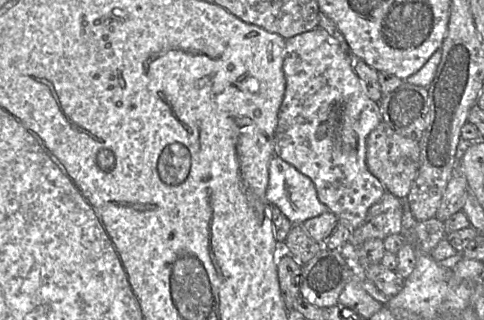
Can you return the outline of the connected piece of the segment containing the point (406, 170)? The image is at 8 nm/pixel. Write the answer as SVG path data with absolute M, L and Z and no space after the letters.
M381 121L367 138L366 163L369 171L379 179L387 192L405 200L419 172L420 144L394 132Z

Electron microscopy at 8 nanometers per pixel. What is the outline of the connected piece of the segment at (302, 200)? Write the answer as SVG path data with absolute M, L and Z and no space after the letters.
M273 155L270 162L272 164L269 165L266 198L268 202L277 206L292 224L302 225L306 220L329 211L328 207L319 200L316 187L310 178L277 155Z

